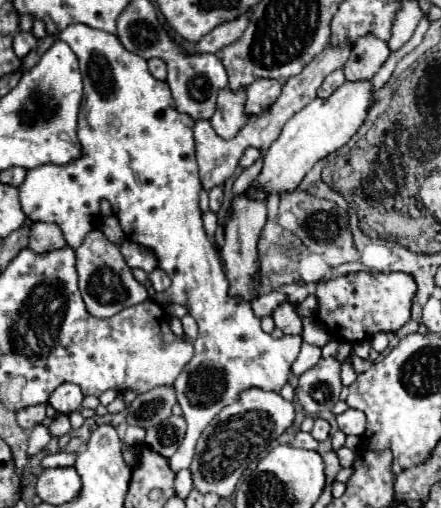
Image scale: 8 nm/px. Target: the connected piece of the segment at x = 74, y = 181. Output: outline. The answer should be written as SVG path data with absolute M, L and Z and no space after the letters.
M71 24L59 34L59 40L67 42L75 52L79 70L83 74L83 98L87 114L79 114L77 138L81 144L81 156L69 164L43 164L39 168L27 170L27 176L19 188L19 202L29 220L57 224L63 230L67 244L71 248L77 248L83 242L85 234L95 228L101 200L109 200L127 238L151 248L159 258L159 268L163 268L171 278L171 286L163 292L155 292L153 300L157 304L185 304L189 314L197 320L199 334L193 342L195 356L175 380L177 402L183 410L183 418L187 420L187 434L183 438L183 444L169 458L171 470L179 472L183 468L189 468L197 438L223 406L235 402L237 396L251 386L273 392L279 392L283 388L287 376L291 374L291 364L301 350L303 338L299 334L273 338L261 330L259 318L253 314L251 304L237 302L227 294L229 284L219 260L219 250L209 240L201 220L201 180L195 168L193 118L177 112L167 82L155 80L141 56L127 52L117 36L111 36L103 30L95 30L85 24Z

